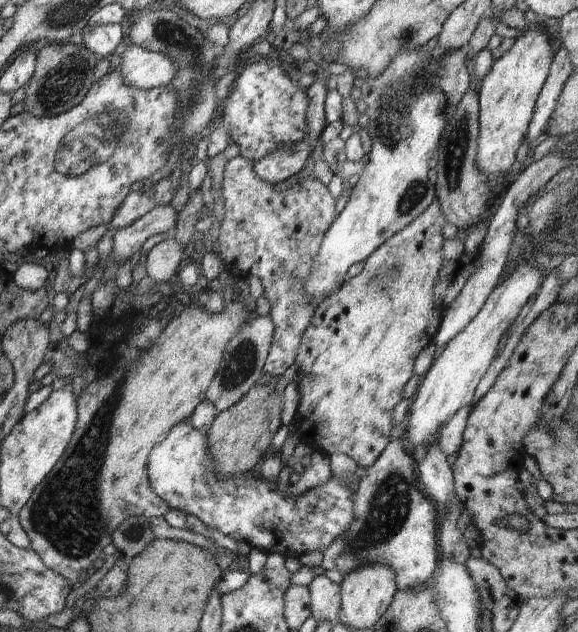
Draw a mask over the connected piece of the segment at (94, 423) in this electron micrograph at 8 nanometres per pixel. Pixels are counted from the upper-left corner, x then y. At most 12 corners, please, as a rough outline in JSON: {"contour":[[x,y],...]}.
{"contour":[[191,304],[99,372],[18,513],[70,585],[131,516],[171,509],[153,446],[206,399],[251,315]]}

